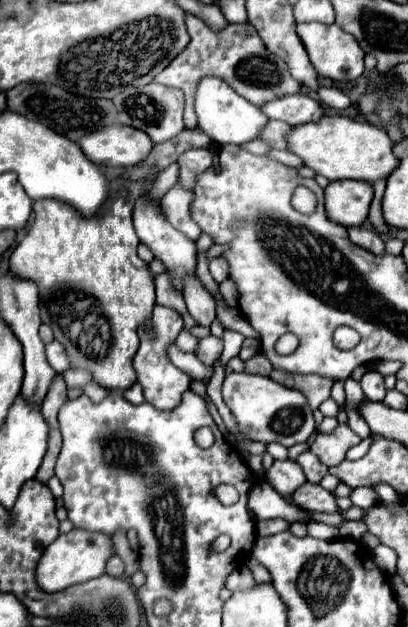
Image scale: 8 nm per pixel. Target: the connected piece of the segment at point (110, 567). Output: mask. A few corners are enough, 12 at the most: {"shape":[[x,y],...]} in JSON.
{"shape":[[119,556],[107,562],[109,576],[123,576],[125,564]]}

